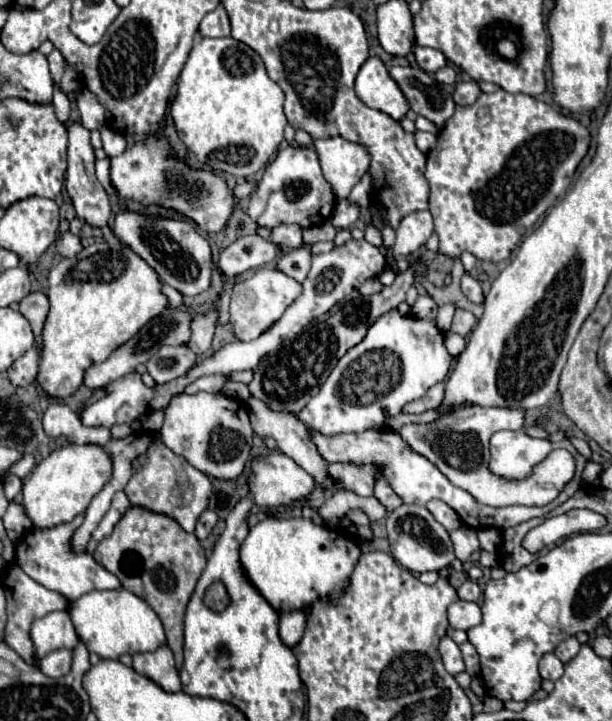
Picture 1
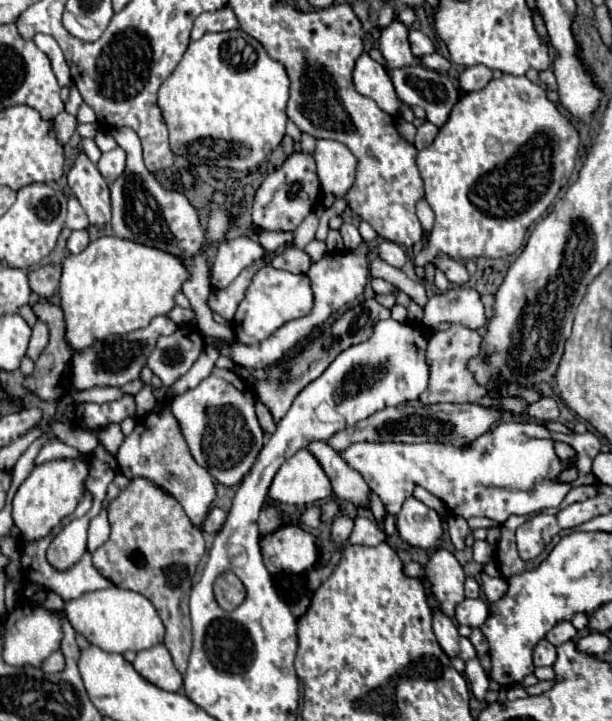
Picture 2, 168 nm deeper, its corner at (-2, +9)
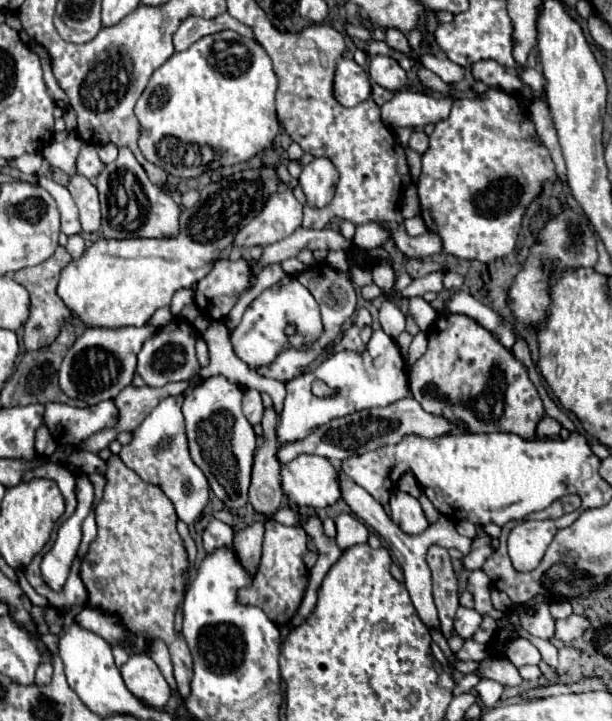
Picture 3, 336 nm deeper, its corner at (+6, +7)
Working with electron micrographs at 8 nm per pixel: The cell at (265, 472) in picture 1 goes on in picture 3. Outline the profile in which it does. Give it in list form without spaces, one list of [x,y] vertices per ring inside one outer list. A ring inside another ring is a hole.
[[[301,454],[281,466],[283,494],[297,506],[327,508],[341,498],[339,470],[321,456]]]

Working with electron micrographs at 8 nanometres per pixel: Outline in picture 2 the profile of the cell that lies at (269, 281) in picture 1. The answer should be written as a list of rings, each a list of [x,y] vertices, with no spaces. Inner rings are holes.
[[[263,266],[247,286],[247,292],[243,300],[239,302],[239,308],[233,316],[233,332],[235,338],[243,344],[255,344],[263,338],[267,338],[271,332],[275,332],[281,324],[293,318],[305,316],[313,306],[313,292],[309,286],[309,278],[305,274],[291,274],[287,270],[279,270],[269,266]]]

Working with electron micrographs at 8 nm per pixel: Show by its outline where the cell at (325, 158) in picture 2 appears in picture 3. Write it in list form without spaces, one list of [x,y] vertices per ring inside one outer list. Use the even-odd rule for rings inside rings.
[[[315,158],[311,164],[307,164],[299,176],[299,184],[307,198],[307,206],[311,208],[327,206],[335,194],[337,180],[339,174],[327,158]]]

